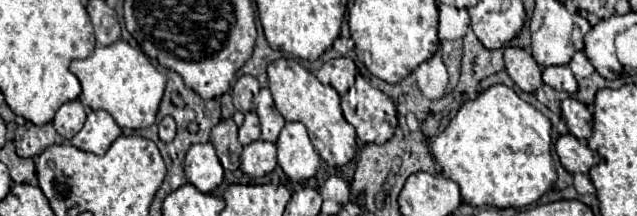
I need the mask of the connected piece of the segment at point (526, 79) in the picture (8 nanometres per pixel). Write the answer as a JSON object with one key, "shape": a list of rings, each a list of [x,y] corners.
{"shape":[[[507,46],[503,56],[505,56],[507,74],[523,92],[535,92],[543,84],[541,66],[533,60],[533,56],[525,48]]]}

